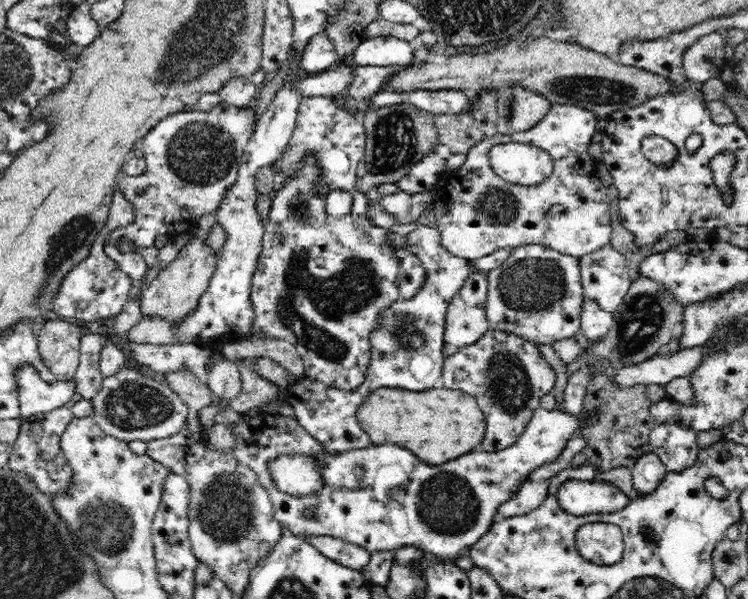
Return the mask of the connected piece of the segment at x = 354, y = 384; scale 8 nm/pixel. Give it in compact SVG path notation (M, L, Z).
M307 159L301 176L273 192L266 228L276 233L273 244L262 244L256 270L252 275L249 300L253 306L253 322L245 332L246 341L252 338L279 338L296 347L304 363L304 376L340 390L358 389L368 374L369 334L379 327L377 315L393 300L409 299L426 282L420 259L390 245L390 230L378 228L366 215L331 217L326 213L325 199L314 196L312 182L318 168Z

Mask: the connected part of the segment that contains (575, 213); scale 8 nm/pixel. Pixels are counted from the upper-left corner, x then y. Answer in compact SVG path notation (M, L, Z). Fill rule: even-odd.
M551 105L550 110L540 119L540 122L536 123L536 126L529 127L523 131L516 131L511 135L503 135L502 133L496 133L489 135L488 138L477 142L472 148L466 153L466 160L464 164L456 172L450 173L447 175L446 181L447 186L441 188L440 193L437 195L436 200L433 202L433 207L431 210L432 215L436 219L436 229L440 232L440 245L444 247L449 254L454 256L460 256L460 258L465 258L467 260L476 260L477 258L488 256L488 254L493 254L496 250L499 249L514 249L518 246L523 245L532 245L538 244L541 246L549 247L550 249L556 251L556 253L564 254L567 256L575 257L580 259L581 257L587 256L591 253L596 253L596 250L604 248L604 246L610 245L610 237L612 237L612 228L610 220L610 211L608 202L608 194L606 194L605 186L602 185L600 179L598 179L597 166L598 162L595 161L590 154L588 153L588 146L592 143L592 135L596 132L596 122L598 116L592 111L580 108L579 106L570 106L570 105ZM507 142L523 142L523 143L532 143L542 150L546 150L550 156L554 159L553 171L537 185L512 185L510 183L505 183L502 177L492 171L490 166L490 161L488 158L488 151L492 146L498 143L507 143ZM556 204L564 206L563 213L556 213L555 215L549 215L548 210Z

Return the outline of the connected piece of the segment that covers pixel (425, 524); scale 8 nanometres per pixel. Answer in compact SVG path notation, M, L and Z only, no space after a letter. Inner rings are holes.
M540 406L533 412L532 420L514 445L496 452L470 452L452 462L439 465L422 462L410 450L386 443L371 444L363 449L331 452L294 417L286 417L280 413L269 414L264 410L259 410L254 417L243 416L242 420L230 426L230 429L235 435L236 458L259 474L259 481L275 506L275 519L286 533L303 538L334 537L377 553L416 546L418 550L430 552L440 561L452 562L464 554L469 554L472 545L475 545L496 521L499 506L510 501L520 488L523 488L528 476L546 464L551 464L563 453L567 442L582 428L582 420L582 416L568 416L564 412L556 416L556 408L548 412ZM284 456L304 456L305 460L312 460L313 464L317 465L320 488L308 495L290 495L280 491L275 485L270 466ZM309 508L314 508L311 517L304 513Z

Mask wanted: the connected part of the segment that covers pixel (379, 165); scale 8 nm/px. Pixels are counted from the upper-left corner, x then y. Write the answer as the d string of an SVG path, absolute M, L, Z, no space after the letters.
M398 103L382 106L366 111L362 121L366 133L364 162L367 173L357 178L355 189L358 192L366 193L370 188L386 182L397 183L439 143L433 114L418 110L414 105Z

